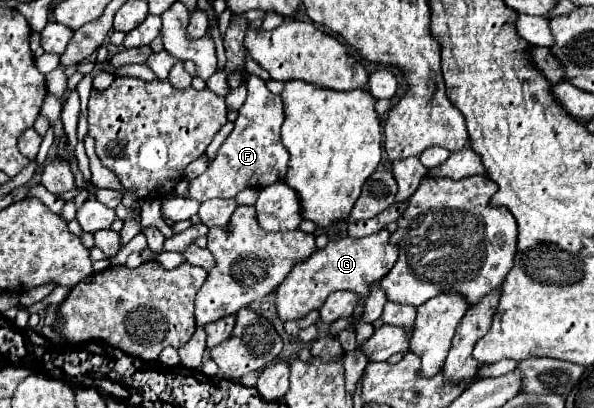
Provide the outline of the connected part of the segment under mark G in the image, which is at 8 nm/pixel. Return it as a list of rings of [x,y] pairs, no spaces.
[[[387,228],[379,230],[377,234],[365,236],[365,238],[349,238],[347,236],[341,240],[331,240],[323,250],[315,250],[313,256],[295,264],[293,270],[289,272],[289,276],[285,278],[285,282],[281,282],[281,286],[277,286],[275,304],[277,304],[279,318],[283,322],[299,320],[299,318],[307,316],[311,310],[319,310],[321,302],[325,302],[329,294],[333,294],[337,290],[355,292],[361,297],[361,302],[353,313],[356,319],[357,346],[361,346],[361,342],[367,342],[367,338],[373,336],[373,332],[375,332],[373,324],[367,324],[360,320],[363,316],[363,308],[365,308],[365,298],[369,296],[371,284],[379,282],[393,268],[393,264],[397,262],[397,256],[399,256],[399,246],[389,242]]]

